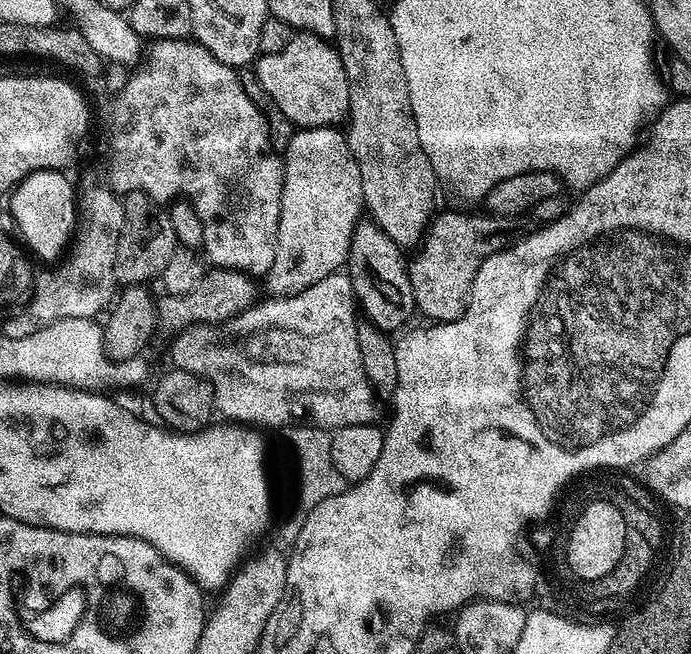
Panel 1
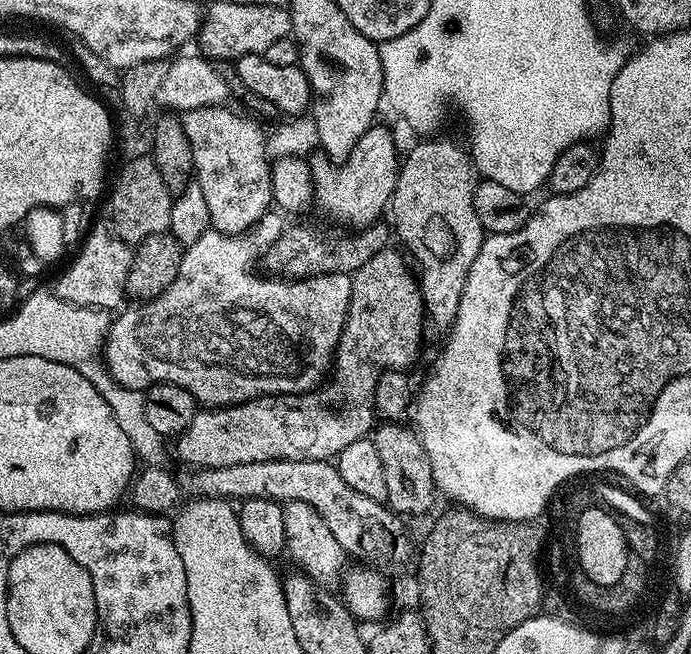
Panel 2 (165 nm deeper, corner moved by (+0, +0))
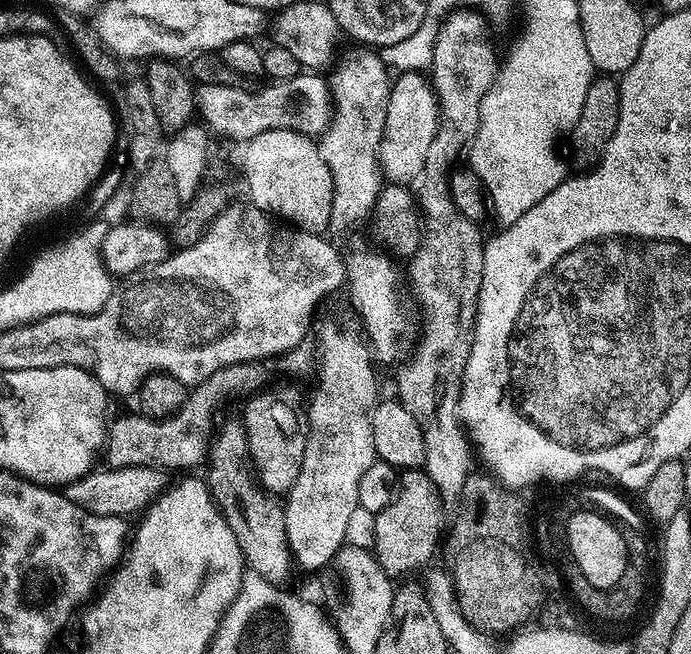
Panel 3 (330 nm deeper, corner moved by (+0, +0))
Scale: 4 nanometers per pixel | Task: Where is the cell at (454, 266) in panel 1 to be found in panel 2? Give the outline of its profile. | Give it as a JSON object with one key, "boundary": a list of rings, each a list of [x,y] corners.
{"boundary":[[[389,246],[382,249],[378,254],[374,254],[374,258],[370,258],[370,262],[366,262],[366,266],[362,266],[356,272],[351,273],[352,289],[350,290],[350,306],[348,307],[346,322],[344,323],[342,334],[340,335],[340,341],[336,347],[334,367],[331,369],[326,382],[321,383],[319,387],[310,392],[258,396],[241,404],[230,404],[226,408],[197,411],[196,417],[190,422],[190,426],[186,426],[186,430],[175,437],[174,444],[176,444],[177,458],[185,460],[188,464],[197,464],[195,467],[200,470],[238,466],[239,464],[257,464],[258,462],[266,462],[267,460],[331,461],[333,458],[336,458],[342,450],[345,450],[346,446],[353,445],[354,442],[365,439],[365,437],[373,431],[374,425],[378,420],[377,413],[374,409],[376,406],[376,387],[380,381],[381,374],[389,370],[404,370],[409,367],[407,364],[415,358],[416,351],[420,348],[420,339],[424,336],[424,324],[426,325],[424,297],[420,294],[420,285],[417,277],[414,275],[413,269],[412,272],[408,269],[409,261],[406,259],[405,253],[400,250],[395,252],[394,248],[395,247]]]}

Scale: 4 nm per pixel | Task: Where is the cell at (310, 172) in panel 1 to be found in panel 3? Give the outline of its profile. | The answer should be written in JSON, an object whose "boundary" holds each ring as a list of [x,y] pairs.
{"boundary":[[[420,70],[399,73],[388,90],[384,142],[380,146],[382,171],[391,183],[408,186],[419,181],[424,174],[430,142],[434,142],[439,128],[440,99],[436,96],[431,79]]]}

